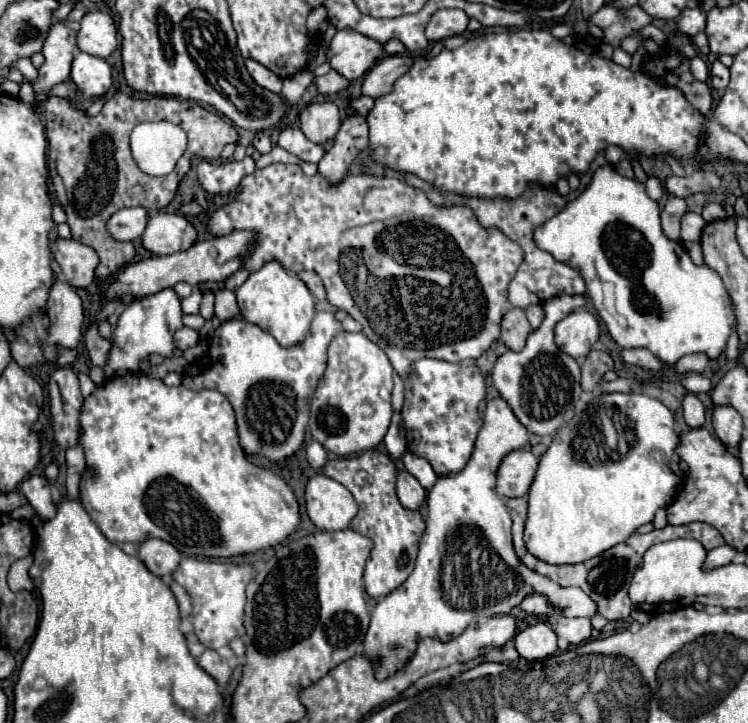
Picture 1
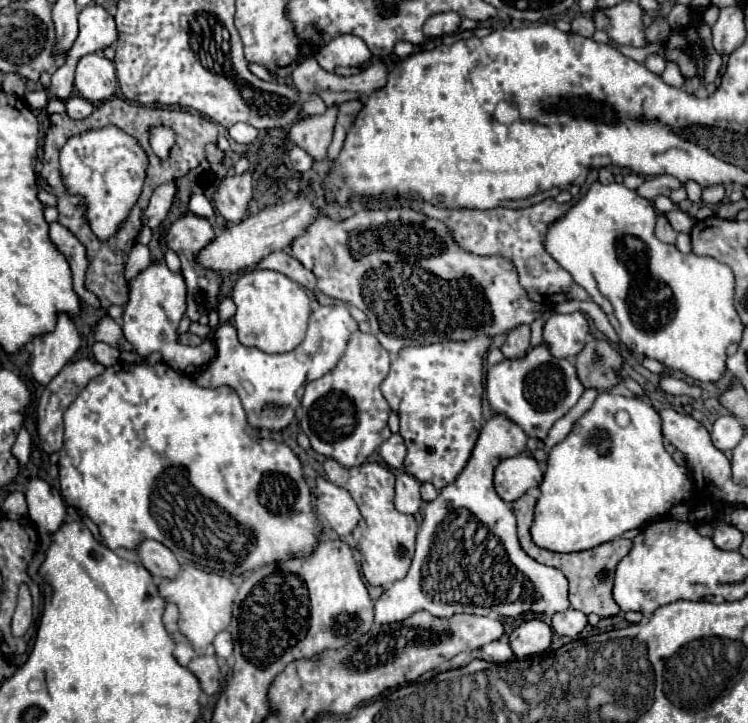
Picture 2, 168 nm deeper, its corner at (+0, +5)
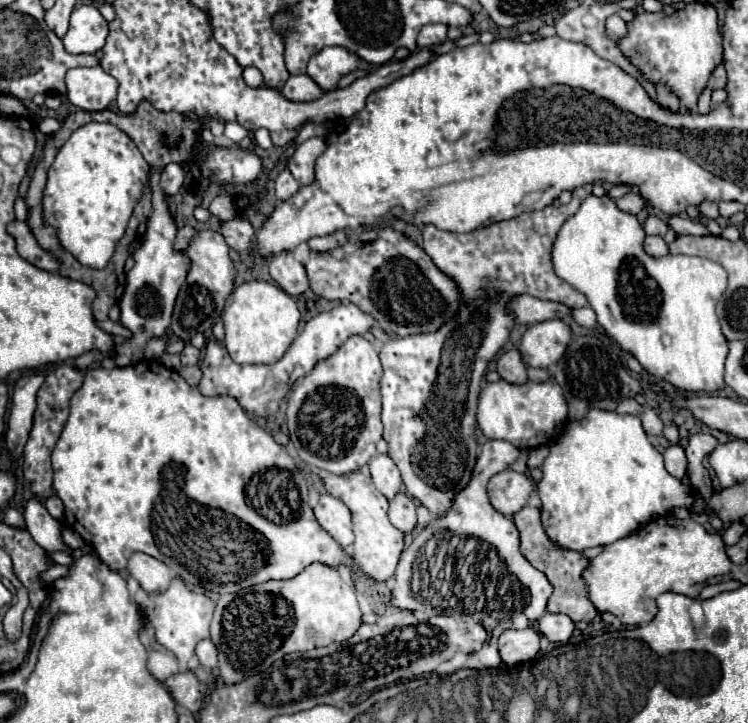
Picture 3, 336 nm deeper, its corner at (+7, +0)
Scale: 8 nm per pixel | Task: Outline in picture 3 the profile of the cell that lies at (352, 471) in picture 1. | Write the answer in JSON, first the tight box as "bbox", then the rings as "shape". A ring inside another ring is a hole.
{"bbox":[318,471,404,583],"shape":[[[328,471],[318,473],[326,491],[346,503],[346,507],[352,513],[354,523],[354,543],[352,543],[352,559],[358,565],[360,571],[364,571],[370,579],[384,583],[390,577],[394,577],[400,553],[404,549],[404,533],[396,529],[388,521],[388,499],[374,487],[372,479],[360,471],[354,471],[350,475],[332,475]]]}

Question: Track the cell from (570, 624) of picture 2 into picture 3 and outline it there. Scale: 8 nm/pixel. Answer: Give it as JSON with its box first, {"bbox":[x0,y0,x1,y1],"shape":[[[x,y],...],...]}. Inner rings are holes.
{"bbox":[537,612,574,644],"shape":[[[547,612],[537,623],[540,633],[552,643],[567,644],[574,631],[574,621],[565,614]]]}

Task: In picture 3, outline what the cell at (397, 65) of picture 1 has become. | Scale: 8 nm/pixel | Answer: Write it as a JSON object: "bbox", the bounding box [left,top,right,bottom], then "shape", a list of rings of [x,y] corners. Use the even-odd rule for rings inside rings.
{"bbox":[284,73,324,101],"shape":[[[306,73],[292,75],[284,85],[284,97],[290,101],[316,101],[324,95],[324,89],[316,85]]]}

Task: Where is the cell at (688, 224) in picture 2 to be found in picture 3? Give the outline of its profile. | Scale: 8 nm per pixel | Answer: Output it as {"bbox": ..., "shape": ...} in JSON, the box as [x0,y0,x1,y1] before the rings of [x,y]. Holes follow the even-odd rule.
{"bbox":[644,217,668,235],"shape":[[[648,217],[646,223],[644,223],[644,231],[648,235],[666,235],[668,225],[660,217]]]}

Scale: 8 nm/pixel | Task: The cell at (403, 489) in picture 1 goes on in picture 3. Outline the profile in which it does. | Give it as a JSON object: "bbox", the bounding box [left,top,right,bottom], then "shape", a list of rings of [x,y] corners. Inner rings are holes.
{"bbox":[388,493,416,533],"shape":[[[398,493],[392,501],[390,501],[390,509],[388,509],[388,517],[390,523],[394,527],[398,527],[404,533],[414,531],[416,527],[416,505],[414,499],[406,493]]]}

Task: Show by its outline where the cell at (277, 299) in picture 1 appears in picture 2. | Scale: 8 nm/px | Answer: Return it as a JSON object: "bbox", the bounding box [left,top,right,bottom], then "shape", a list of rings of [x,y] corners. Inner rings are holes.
{"bbox":[231,270,311,354],"shape":[[[253,270],[243,274],[233,286],[231,298],[237,306],[235,312],[235,328],[239,342],[249,348],[257,348],[267,354],[291,352],[297,348],[307,332],[307,320],[311,314],[309,296],[303,288],[275,270]]]}

